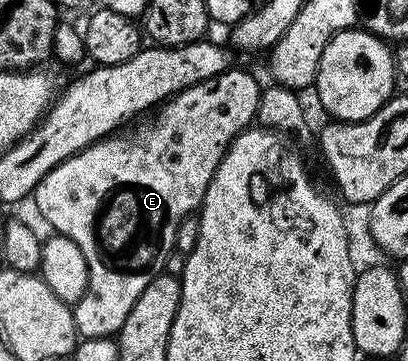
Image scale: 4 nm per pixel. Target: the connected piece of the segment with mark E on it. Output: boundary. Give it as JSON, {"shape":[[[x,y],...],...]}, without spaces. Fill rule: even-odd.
{"shape":[[[231,68],[215,76],[214,79],[204,80],[203,83],[198,83],[194,87],[188,87],[187,90],[180,91],[169,100],[162,102],[160,109],[157,111],[159,114],[151,122],[136,127],[134,135],[119,133],[117,136],[105,137],[99,142],[91,143],[90,146],[84,148],[78,154],[74,154],[71,158],[56,164],[35,187],[32,201],[34,201],[35,208],[38,209],[39,216],[51,226],[51,231],[54,234],[63,234],[68,240],[72,240],[72,244],[76,244],[76,248],[80,248],[80,252],[84,252],[84,260],[88,264],[86,295],[78,302],[73,303],[72,306],[74,327],[78,329],[79,339],[114,338],[117,335],[118,330],[124,324],[124,320],[128,320],[128,312],[132,308],[132,304],[136,304],[136,300],[140,300],[140,292],[144,292],[144,288],[148,288],[148,284],[152,284],[152,280],[157,274],[163,273],[169,254],[175,251],[176,228],[180,228],[180,224],[185,218],[191,217],[201,207],[204,196],[208,192],[208,184],[212,184],[212,176],[216,172],[220,160],[224,160],[224,156],[230,151],[232,143],[243,132],[255,125],[263,87],[258,86],[257,80],[248,71],[238,69]]]}

